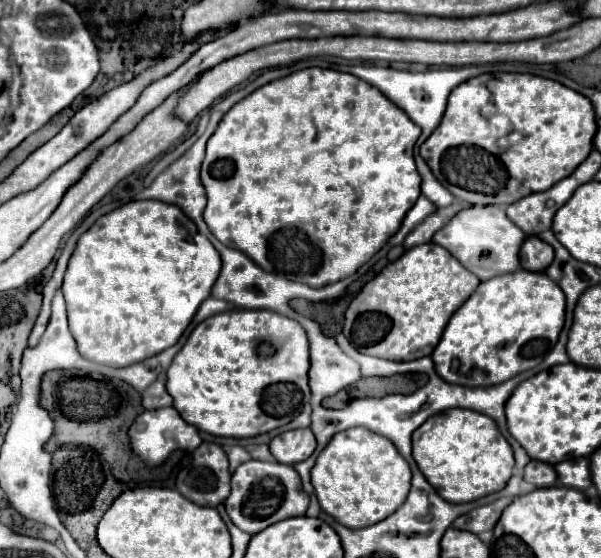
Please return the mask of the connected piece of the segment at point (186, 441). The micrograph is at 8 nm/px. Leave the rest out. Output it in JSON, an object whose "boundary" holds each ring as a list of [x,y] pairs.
{"boundary":[[[162,407],[162,409],[154,409],[154,411],[144,411],[142,415],[138,415],[134,425],[130,427],[130,441],[132,441],[134,453],[142,461],[146,461],[148,465],[160,465],[160,463],[164,463],[168,459],[168,455],[172,451],[176,451],[176,449],[194,451],[202,443],[198,429],[188,425],[174,407]]]}

